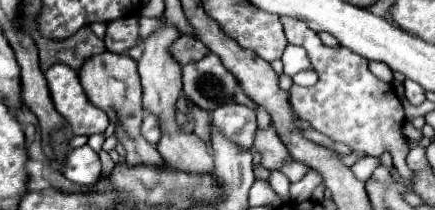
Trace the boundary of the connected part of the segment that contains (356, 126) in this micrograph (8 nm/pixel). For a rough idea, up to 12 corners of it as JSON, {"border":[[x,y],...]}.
{"border":[[281,16],[315,86],[291,88],[297,116],[367,156],[389,152],[413,184],[393,86],[363,56],[325,46]]}

